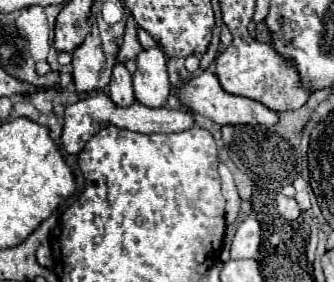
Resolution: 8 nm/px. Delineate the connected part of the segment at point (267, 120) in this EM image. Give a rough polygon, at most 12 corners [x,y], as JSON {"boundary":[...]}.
{"boundary":[[204,70],[180,100],[216,124],[274,128],[280,114]]}

